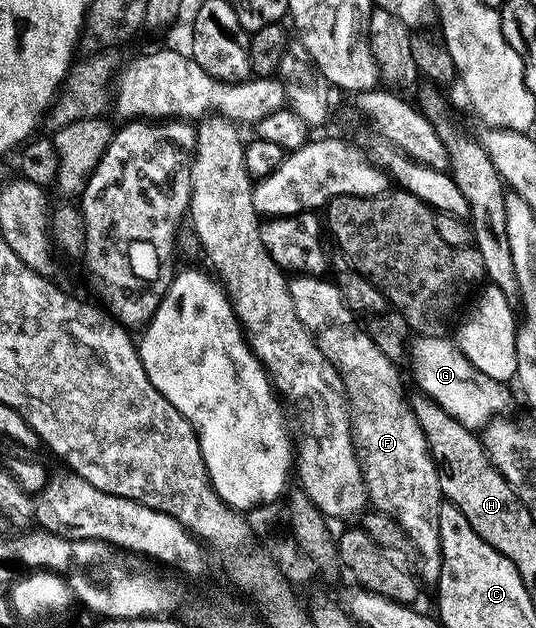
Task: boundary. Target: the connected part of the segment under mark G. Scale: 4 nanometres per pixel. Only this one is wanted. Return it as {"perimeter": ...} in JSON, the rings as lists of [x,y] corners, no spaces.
{"perimeter":[[[419,337],[414,340],[409,351],[409,364],[415,370],[415,383],[420,392],[430,397],[449,417],[461,421],[476,433],[492,420],[506,416],[507,406],[511,403],[511,387],[505,383],[493,381],[493,377],[485,377],[473,364],[459,352],[450,338]]]}

